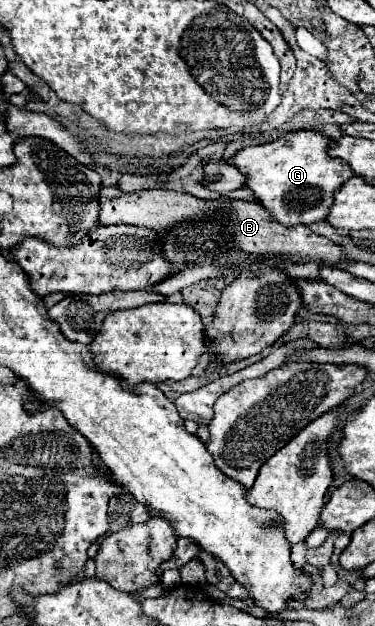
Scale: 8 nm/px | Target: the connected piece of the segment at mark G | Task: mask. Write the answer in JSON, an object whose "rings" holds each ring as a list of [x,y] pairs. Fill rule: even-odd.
{"rings":[[[301,129],[301,131],[285,133],[273,143],[243,147],[227,163],[237,167],[243,173],[245,185],[253,191],[253,197],[271,213],[271,217],[277,223],[289,225],[289,227],[291,225],[311,225],[311,223],[325,219],[325,215],[329,213],[329,207],[333,203],[335,189],[339,189],[347,179],[353,177],[353,171],[349,169],[349,165],[345,161],[337,161],[337,159],[329,157],[327,143],[329,143],[329,139],[325,135],[321,135],[317,131]]]}

